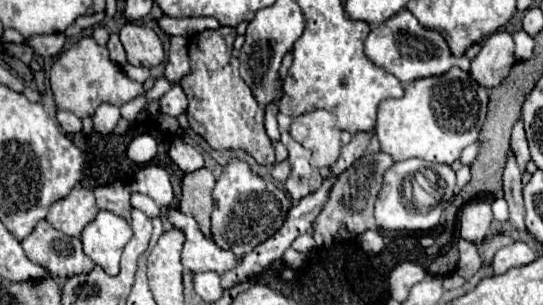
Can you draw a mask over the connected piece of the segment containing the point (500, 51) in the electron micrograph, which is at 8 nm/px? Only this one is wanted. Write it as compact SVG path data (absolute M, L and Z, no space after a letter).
M494 32L484 44L480 54L470 62L470 76L482 88L496 88L510 74L514 58L514 40L510 32Z

